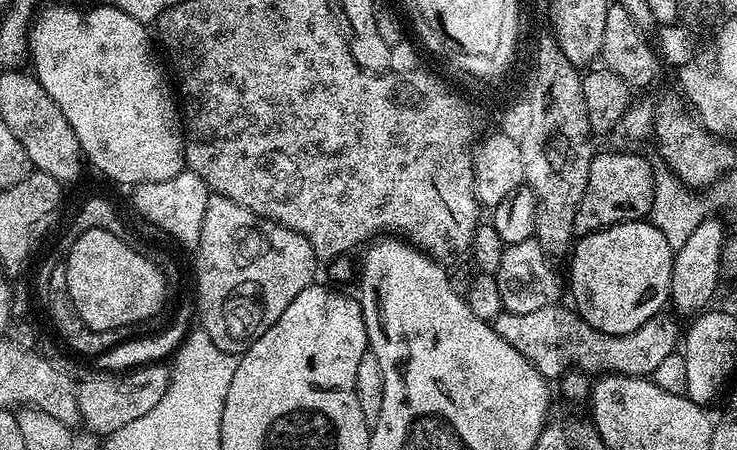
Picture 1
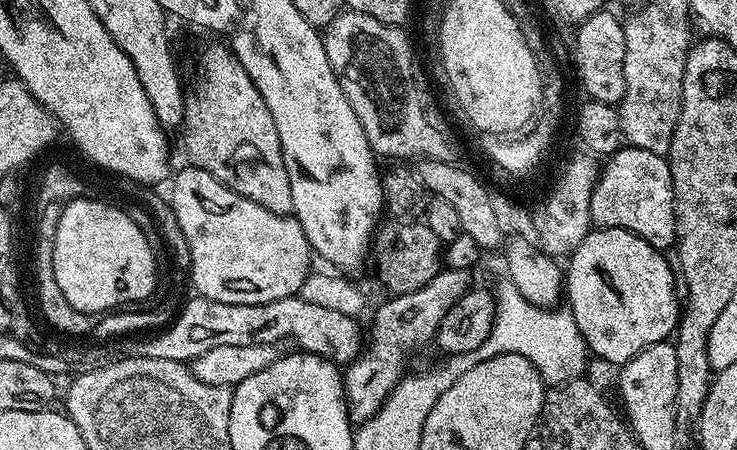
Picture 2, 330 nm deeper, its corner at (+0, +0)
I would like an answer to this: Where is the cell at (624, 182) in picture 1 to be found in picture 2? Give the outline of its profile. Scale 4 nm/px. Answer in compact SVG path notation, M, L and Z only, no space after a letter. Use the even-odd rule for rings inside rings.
M625 146L603 161L590 198L592 223L598 228L621 228L641 236L650 246L668 250L676 242L676 199L670 166L664 156Z

